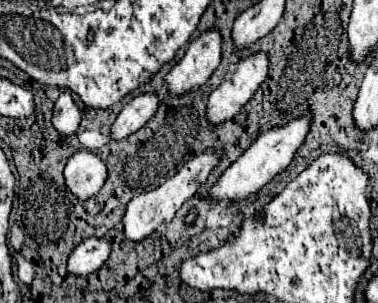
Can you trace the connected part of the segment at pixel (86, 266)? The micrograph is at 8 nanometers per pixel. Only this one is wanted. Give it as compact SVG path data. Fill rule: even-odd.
M105 236L85 238L69 256L67 268L77 276L87 276L103 266L103 262L111 256L111 240Z

